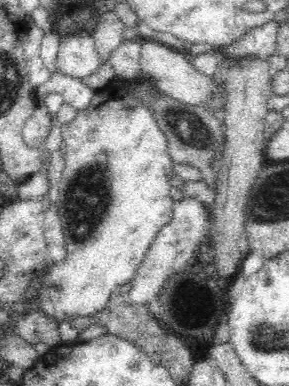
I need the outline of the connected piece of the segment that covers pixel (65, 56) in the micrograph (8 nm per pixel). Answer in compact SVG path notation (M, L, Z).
M86 32L68 34L59 42L56 63L58 73L82 80L94 74L103 62L92 35Z

